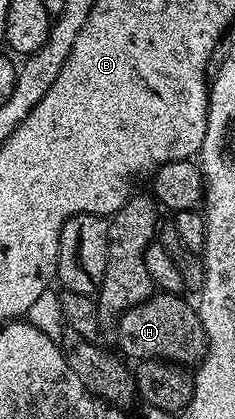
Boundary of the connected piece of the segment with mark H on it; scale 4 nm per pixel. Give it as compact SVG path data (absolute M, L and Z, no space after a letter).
M155 294L144 304L128 308L117 320L120 350L139 360L135 362L162 360L180 366L198 365L207 354L207 335L198 311L183 298L179 294Z

